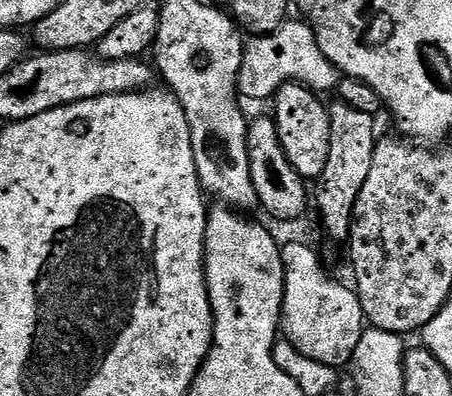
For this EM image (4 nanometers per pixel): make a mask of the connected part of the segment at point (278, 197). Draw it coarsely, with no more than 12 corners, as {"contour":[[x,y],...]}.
{"contour":[[273,116],[246,126],[258,205],[296,219],[307,178],[284,155]]}

